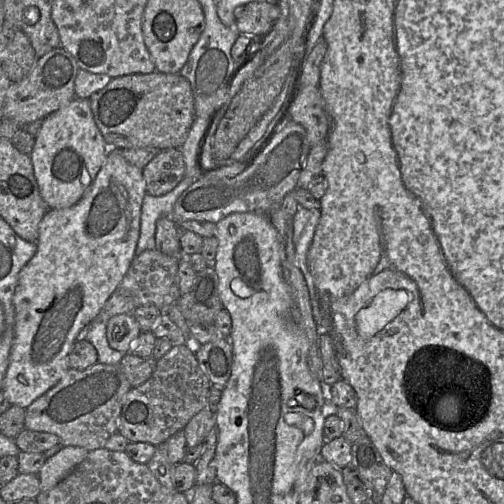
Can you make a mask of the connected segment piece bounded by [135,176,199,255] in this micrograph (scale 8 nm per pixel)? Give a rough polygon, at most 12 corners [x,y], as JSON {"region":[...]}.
{"region":[[184,176],[162,196],[145,195],[136,255],[156,249],[157,221],[197,178]]}

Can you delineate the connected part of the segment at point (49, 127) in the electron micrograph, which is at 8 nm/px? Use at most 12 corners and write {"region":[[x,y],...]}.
{"region":[[89,100],[42,122],[30,154],[49,209],[91,187],[109,153]]}

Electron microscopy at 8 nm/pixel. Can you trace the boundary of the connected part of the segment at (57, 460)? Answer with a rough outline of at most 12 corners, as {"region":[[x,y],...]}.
{"region":[[62,446],[37,477],[41,491],[53,488],[89,453]]}

